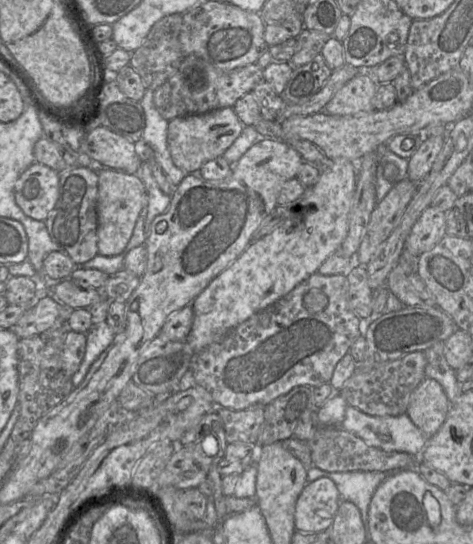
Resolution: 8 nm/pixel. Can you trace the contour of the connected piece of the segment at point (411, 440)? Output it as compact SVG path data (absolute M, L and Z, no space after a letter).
M347 405L341 428L360 437L368 446L387 452L405 452L420 461L428 437L405 413L399 416L372 416Z

